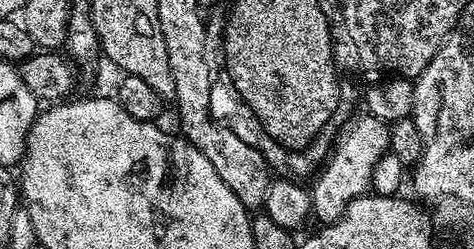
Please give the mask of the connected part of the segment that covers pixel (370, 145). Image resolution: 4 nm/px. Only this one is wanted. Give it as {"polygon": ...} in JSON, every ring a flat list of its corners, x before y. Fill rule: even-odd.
{"polygon":[[371,115,363,116,358,122,355,120,341,134,340,140,321,166,320,172,313,178,315,181,310,189,310,208,313,216,319,217,322,225,330,225,334,221,339,221,348,203,352,203,352,199,367,196,373,183,376,163,380,162,385,153,390,152,389,124]]}

